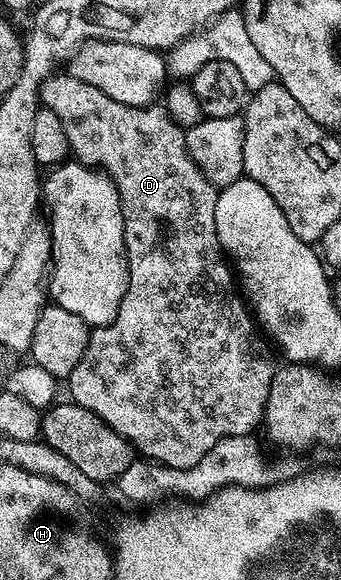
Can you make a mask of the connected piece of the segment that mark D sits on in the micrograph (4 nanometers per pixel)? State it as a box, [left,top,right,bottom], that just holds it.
[40,74,278,468]

